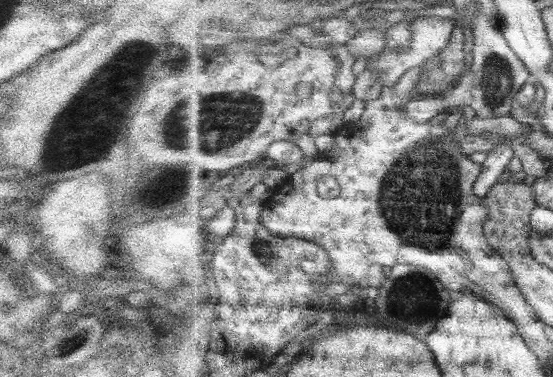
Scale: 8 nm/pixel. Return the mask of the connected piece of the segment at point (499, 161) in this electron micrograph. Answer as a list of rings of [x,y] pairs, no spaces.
[[[506,141],[498,143],[498,148],[488,154],[488,158],[482,164],[484,171],[475,184],[475,193],[484,197],[490,194],[490,191],[502,178],[502,174],[508,172],[508,166],[514,158],[514,150]]]

